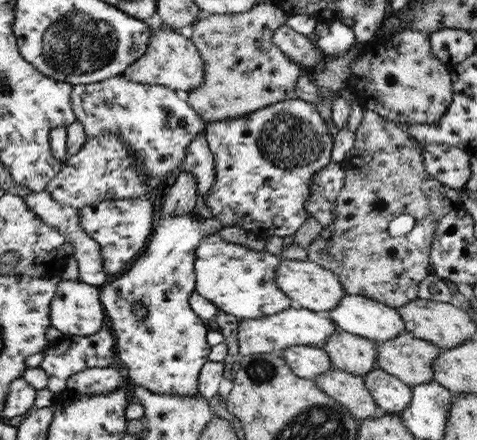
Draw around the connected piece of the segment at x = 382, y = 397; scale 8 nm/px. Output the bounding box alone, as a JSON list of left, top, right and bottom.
[364,368,413,416]

